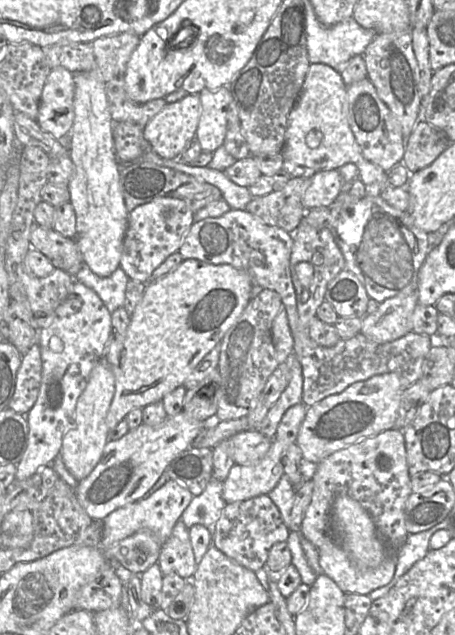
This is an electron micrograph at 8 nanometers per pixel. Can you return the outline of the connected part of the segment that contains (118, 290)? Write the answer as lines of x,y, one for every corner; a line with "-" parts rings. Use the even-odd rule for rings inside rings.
84,264
74,279
94,290
111,313
123,307
129,277
120,266
111,275
99,277

